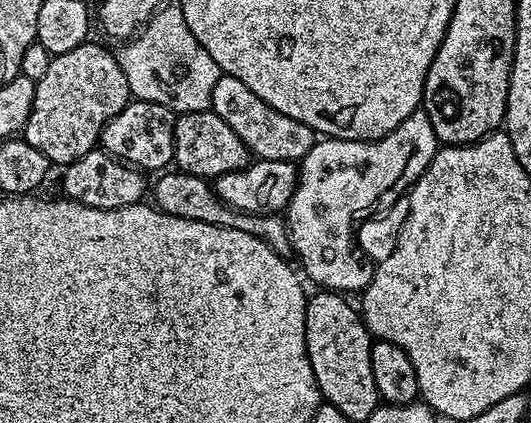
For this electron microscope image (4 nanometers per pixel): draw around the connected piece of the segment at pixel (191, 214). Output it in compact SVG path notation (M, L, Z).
M168 170L157 175L155 180L150 188L150 196L153 196L151 199L155 207L161 212L178 218L190 218L190 222L206 222L219 224L222 228L246 230L246 234L254 234L254 238L262 238L262 242L266 242L278 253L292 252L292 244L288 240L288 226L283 215L252 216L248 212L240 212L230 207L229 204L223 204L218 198L215 187L201 176L191 176L179 170Z

